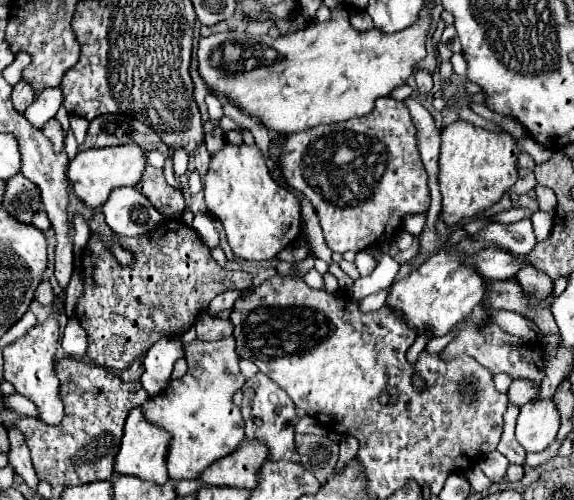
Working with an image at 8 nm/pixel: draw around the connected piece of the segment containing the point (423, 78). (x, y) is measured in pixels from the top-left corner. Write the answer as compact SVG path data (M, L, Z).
M418 70L414 74L414 78L416 78L416 84L418 84L420 94L427 95L433 87L432 75L429 72L424 72L424 70Z

